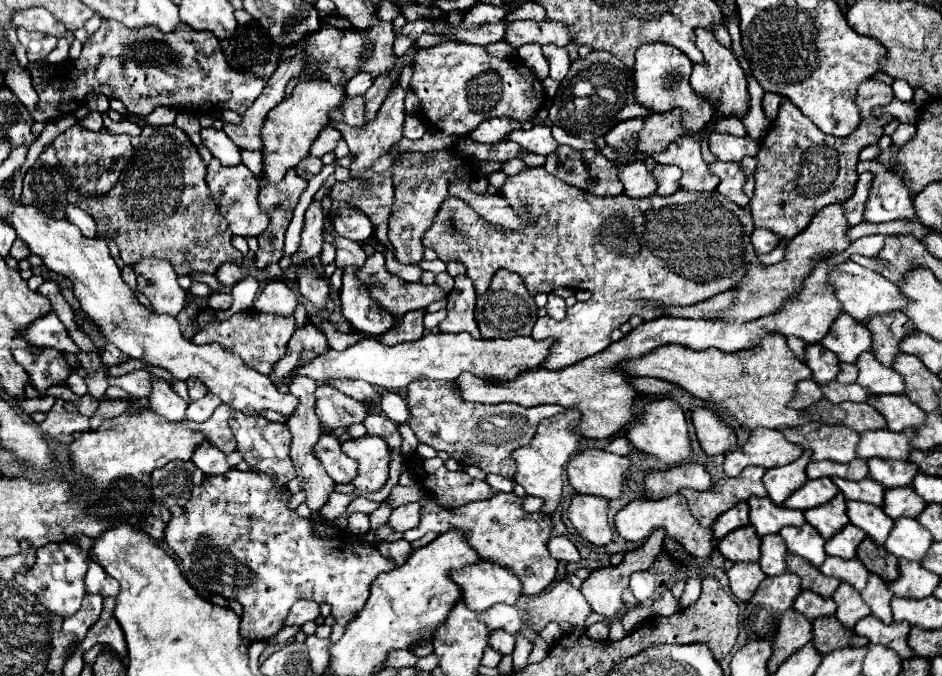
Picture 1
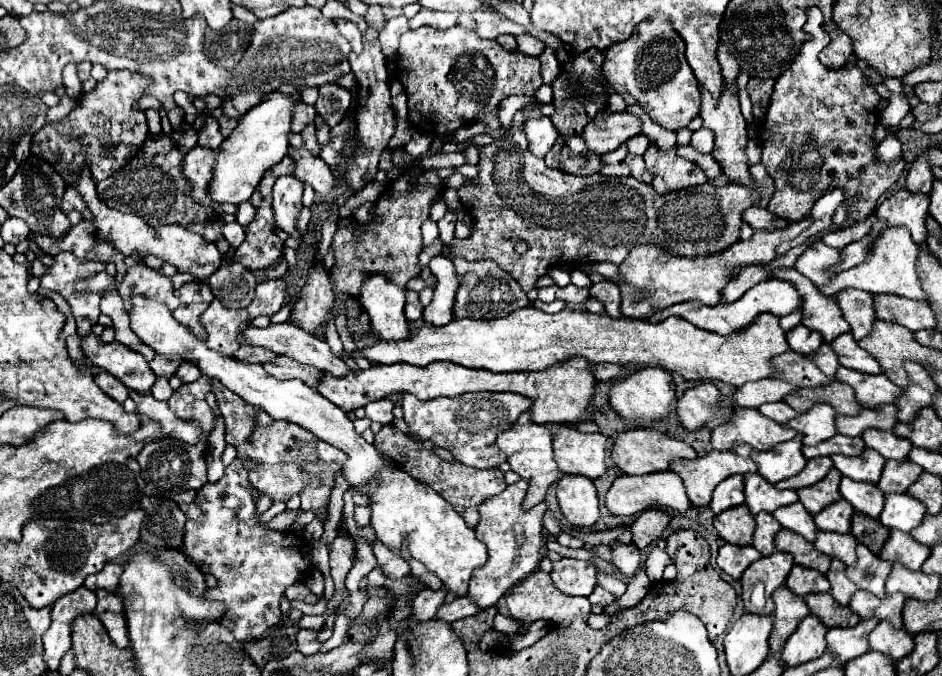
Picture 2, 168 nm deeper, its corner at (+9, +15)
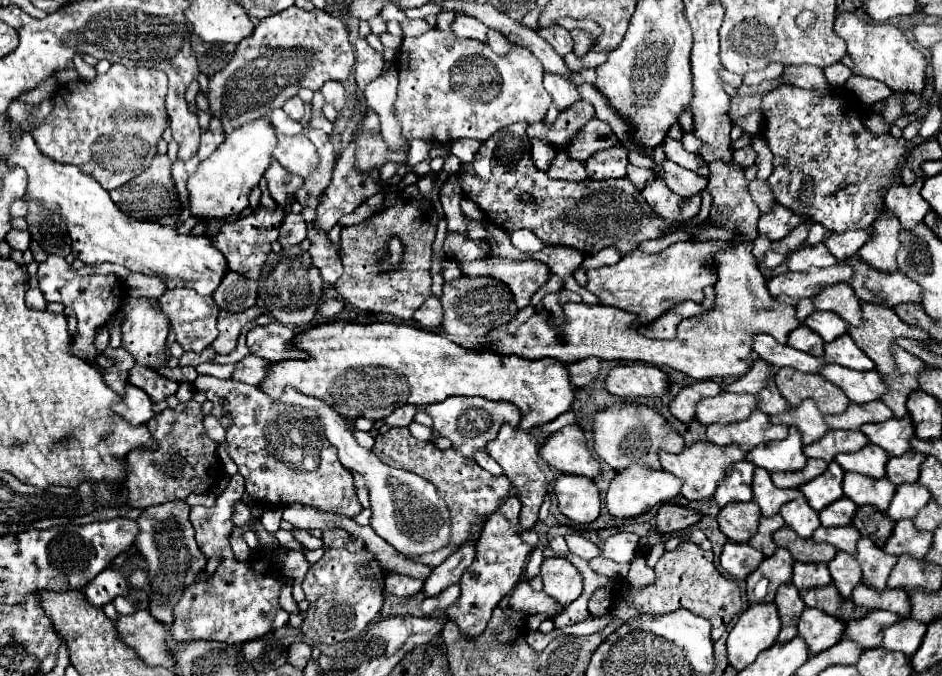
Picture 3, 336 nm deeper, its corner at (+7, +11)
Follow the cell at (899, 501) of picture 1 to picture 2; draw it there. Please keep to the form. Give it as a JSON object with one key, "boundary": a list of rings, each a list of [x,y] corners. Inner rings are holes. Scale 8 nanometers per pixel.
{"boundary":[[[907,459],[905,461],[887,461],[877,487],[885,495],[907,493],[909,485],[913,485],[921,473],[923,471],[917,465],[913,465],[911,461],[907,461]]]}

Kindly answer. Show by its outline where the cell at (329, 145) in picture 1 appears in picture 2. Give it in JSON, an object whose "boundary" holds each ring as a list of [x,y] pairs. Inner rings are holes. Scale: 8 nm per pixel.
{"boundary":[[[299,103],[293,111],[293,131],[295,133],[301,133],[307,125],[315,123],[315,117],[317,117],[317,111],[315,107],[311,105],[305,105],[305,103]]]}

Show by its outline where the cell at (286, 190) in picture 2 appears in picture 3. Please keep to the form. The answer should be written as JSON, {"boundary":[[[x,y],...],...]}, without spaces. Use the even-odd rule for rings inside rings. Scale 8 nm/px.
{"boundary":[[[271,159],[271,165],[263,173],[263,177],[267,179],[271,197],[275,197],[275,201],[283,207],[289,207],[293,203],[293,191],[297,191],[297,187],[303,183],[303,177],[295,177],[295,173],[283,169],[283,165],[279,165],[279,161],[275,159]]]}

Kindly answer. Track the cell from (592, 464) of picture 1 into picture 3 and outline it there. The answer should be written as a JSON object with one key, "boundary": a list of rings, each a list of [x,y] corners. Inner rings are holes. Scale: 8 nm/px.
{"boundary":[[[567,425],[561,431],[549,435],[539,453],[559,473],[585,475],[589,479],[599,475],[599,461],[587,447],[585,433],[579,425]]]}

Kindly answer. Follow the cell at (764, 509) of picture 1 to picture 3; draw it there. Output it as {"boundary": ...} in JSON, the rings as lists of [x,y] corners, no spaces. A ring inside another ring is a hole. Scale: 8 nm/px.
{"boundary":[[[757,467],[755,469],[755,479],[753,479],[753,501],[761,507],[763,517],[771,517],[777,515],[781,505],[801,497],[803,493],[799,489],[779,489],[773,485],[771,475],[763,469]]]}

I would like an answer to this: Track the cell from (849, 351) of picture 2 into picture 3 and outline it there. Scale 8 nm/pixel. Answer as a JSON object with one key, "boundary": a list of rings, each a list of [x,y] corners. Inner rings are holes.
{"boundary":[[[843,333],[843,337],[837,337],[831,343],[825,343],[825,355],[823,359],[827,363],[837,363],[841,367],[857,369],[857,371],[873,371],[875,363],[855,345],[849,333]]]}

